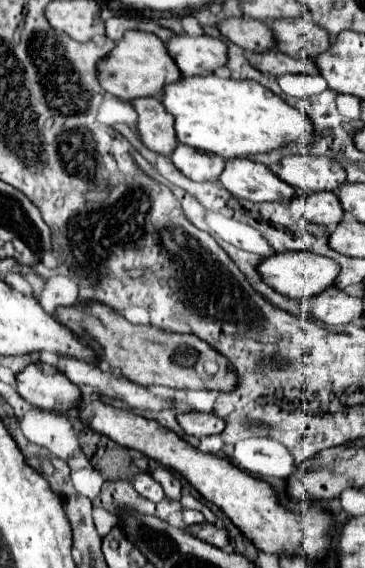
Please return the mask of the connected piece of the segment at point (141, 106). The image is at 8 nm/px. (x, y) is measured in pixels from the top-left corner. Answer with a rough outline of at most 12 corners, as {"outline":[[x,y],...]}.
{"outline":[[136,98],[136,130],[146,148],[178,144],[170,114],[156,98]]}

